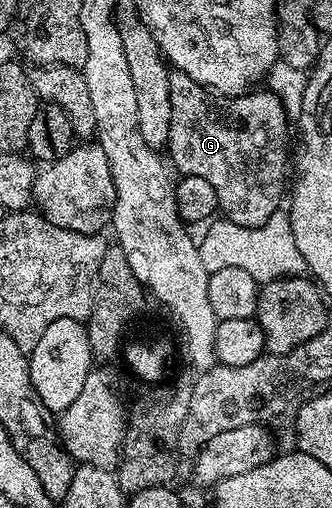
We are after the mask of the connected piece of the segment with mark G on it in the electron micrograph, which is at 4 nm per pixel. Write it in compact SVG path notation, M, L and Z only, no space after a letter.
M169 72L170 83L170 135L166 146L167 156L172 156L171 164L176 164L175 172L180 175L206 179L218 195L219 212L229 221L246 228L264 225L281 208L280 200L285 200L284 176L290 169L290 149L288 153L288 124L290 118L280 98L271 91L249 91L240 97L221 97L210 89L199 85L190 75Z

